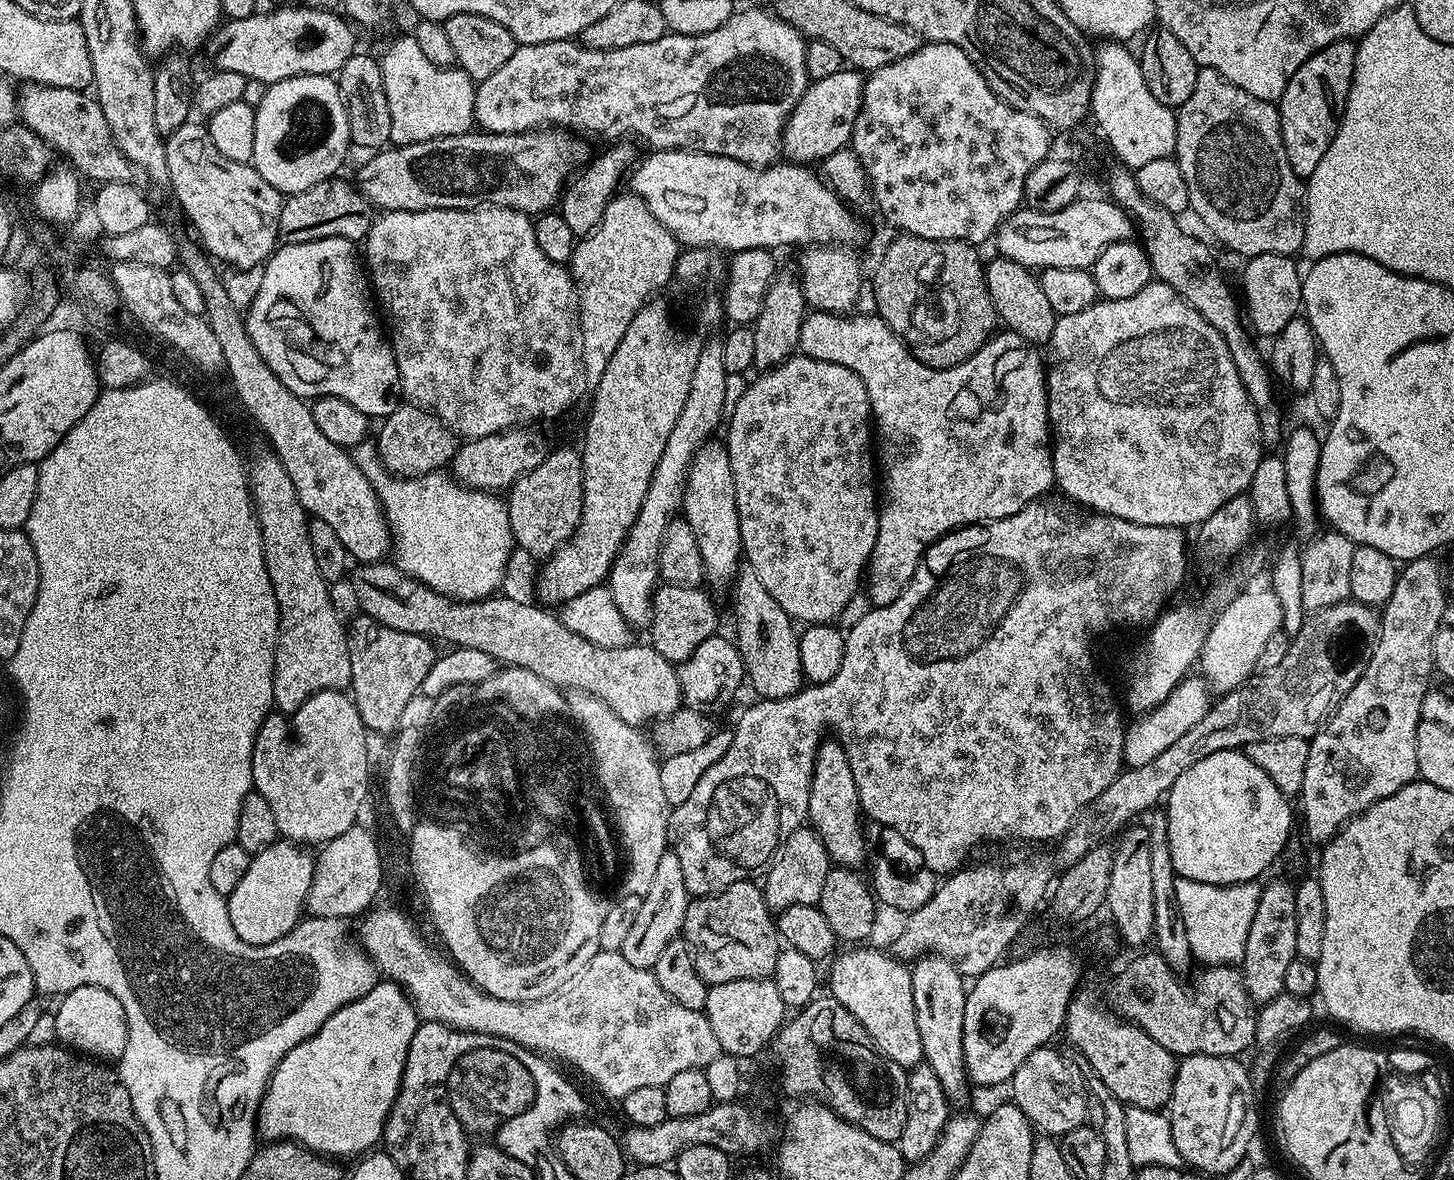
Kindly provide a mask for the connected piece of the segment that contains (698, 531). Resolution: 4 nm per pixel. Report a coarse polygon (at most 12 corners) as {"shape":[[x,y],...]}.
{"shape":[[709,439],[684,482],[682,518],[707,587],[742,568],[727,447]]}

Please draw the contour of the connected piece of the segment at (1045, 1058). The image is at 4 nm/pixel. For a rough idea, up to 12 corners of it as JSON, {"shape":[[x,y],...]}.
{"shape":[[1036,1048],[1010,1081],[1037,1133],[1085,1127],[1078,1072]]}

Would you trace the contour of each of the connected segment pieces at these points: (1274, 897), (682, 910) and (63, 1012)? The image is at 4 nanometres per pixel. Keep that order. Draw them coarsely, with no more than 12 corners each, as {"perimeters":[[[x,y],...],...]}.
{"perimeters":[[[1261,887],[1242,961],[1253,1005],[1284,993],[1297,959],[1295,887]],[[669,850],[619,951],[650,970],[684,931],[690,897]],[[86,986],[65,993],[56,1040],[118,1060],[128,1041],[114,994]]]}

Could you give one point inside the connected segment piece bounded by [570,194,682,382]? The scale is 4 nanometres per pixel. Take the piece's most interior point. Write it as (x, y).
(630, 256)

